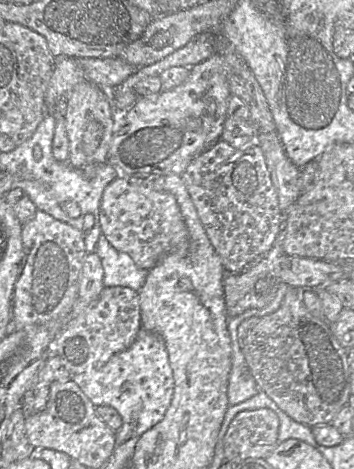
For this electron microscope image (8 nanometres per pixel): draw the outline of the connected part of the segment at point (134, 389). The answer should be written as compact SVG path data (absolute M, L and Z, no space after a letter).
M142 328L128 349L97 368L71 376L70 380L78 385L95 407L107 405L118 412L122 424L115 432L115 446L138 438L158 423L164 417L174 391L172 370L163 340Z

